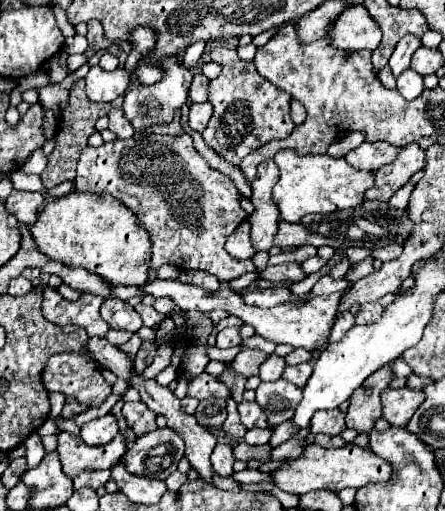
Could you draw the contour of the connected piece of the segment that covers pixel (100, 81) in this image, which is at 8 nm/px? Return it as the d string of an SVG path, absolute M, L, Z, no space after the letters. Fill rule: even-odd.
M91 66L89 74L85 76L85 92L93 102L113 102L117 96L125 94L129 84L131 84L131 72L127 72L125 68L115 68L113 72L105 72L99 66Z

